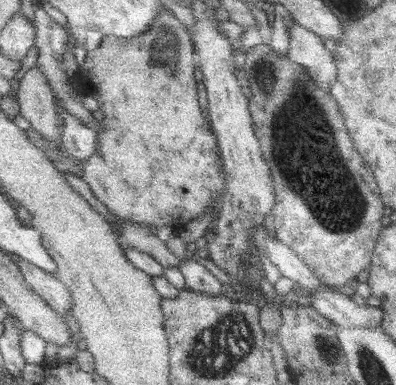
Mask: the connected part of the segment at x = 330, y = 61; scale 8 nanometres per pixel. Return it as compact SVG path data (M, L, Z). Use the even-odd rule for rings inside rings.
M289 21L289 24L293 41L288 57L307 68L310 76L313 76L325 91L330 92L339 73L334 52L325 46L325 38L317 32L297 21Z

